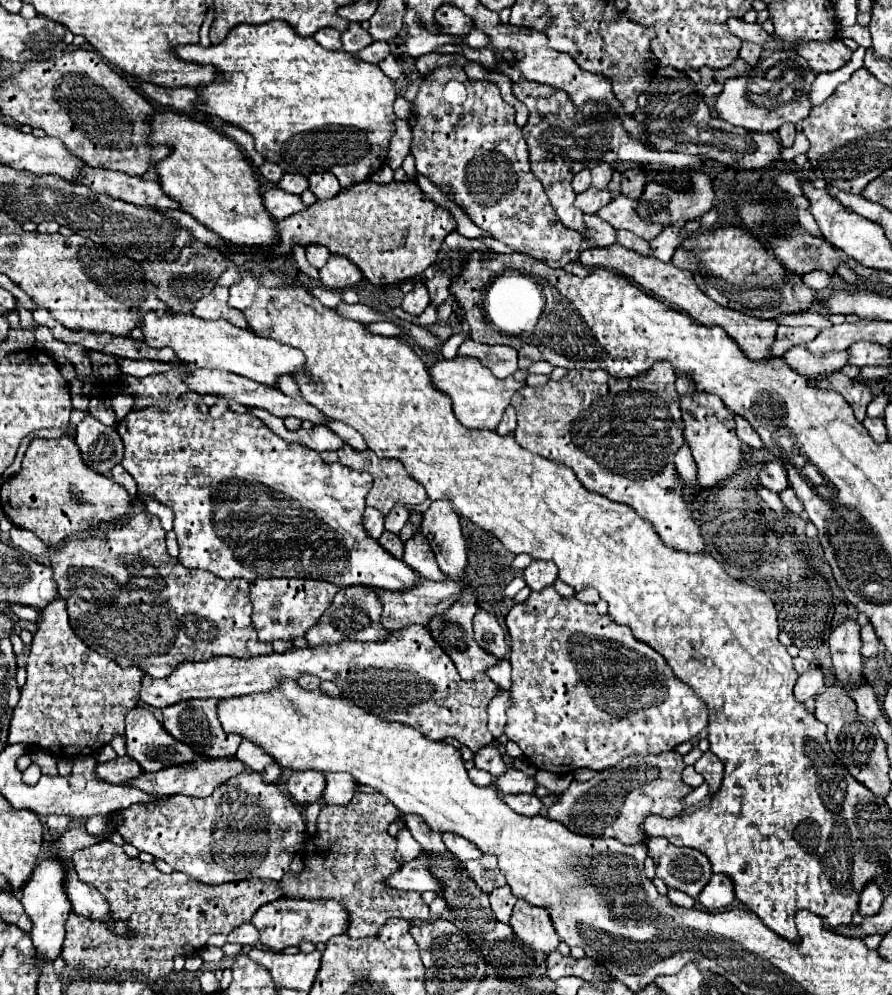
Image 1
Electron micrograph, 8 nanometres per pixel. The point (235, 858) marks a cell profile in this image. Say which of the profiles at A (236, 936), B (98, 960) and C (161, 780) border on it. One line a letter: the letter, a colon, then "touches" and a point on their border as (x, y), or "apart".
A: apart
B: touches (224, 882)
C: touches (208, 794)

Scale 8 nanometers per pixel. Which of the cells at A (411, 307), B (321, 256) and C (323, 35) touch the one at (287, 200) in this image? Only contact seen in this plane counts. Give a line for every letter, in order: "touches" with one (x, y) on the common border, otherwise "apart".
A: apart
B: apart
C: apart

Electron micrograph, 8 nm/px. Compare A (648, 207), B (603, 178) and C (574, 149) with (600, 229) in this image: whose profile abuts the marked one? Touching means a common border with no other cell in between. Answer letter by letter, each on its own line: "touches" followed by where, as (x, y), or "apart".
A: apart
B: apart
C: touches (583, 224)

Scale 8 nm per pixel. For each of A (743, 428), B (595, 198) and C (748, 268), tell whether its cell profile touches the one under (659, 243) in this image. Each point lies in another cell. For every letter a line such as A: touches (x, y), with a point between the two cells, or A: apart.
A: apart
B: apart
C: touches (675, 249)

